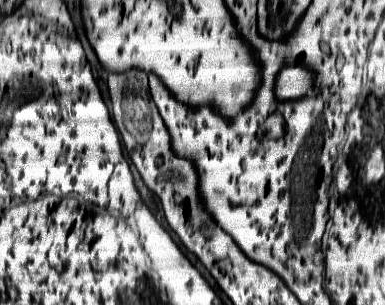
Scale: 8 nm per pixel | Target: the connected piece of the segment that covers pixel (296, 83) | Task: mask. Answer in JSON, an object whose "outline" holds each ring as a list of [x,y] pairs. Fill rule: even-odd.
{"outline":[[[285,67],[279,73],[279,79],[275,83],[275,95],[277,99],[299,99],[307,95],[313,87],[313,75],[307,69],[301,67]]]}

